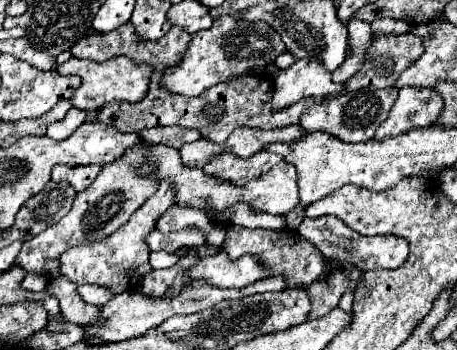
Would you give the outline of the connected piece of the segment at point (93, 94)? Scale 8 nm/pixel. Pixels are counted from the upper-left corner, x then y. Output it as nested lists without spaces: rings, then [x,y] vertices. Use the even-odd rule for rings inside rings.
[[[113,57],[105,63],[95,63],[95,61],[85,61],[85,59],[69,59],[67,63],[61,63],[57,67],[57,73],[69,73],[69,75],[79,75],[83,79],[81,87],[71,95],[71,103],[77,109],[83,111],[97,111],[109,101],[141,101],[143,95],[147,93],[149,77],[151,77],[151,67],[149,65],[137,65],[127,57]]]

